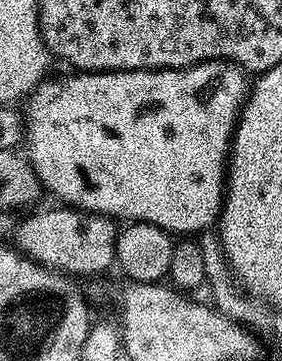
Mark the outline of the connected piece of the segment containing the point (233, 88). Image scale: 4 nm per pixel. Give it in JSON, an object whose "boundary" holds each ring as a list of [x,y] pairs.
{"boundary":[[[207,60],[204,64],[195,64],[191,68],[138,68],[132,72],[76,71],[71,75],[75,76],[63,76],[60,80],[44,79],[25,100],[26,155],[44,189],[59,199],[56,201],[78,208],[80,212],[91,212],[94,216],[110,216],[119,222],[156,224],[170,234],[200,234],[208,231],[223,211],[231,137],[235,134],[235,123],[239,121],[239,113],[242,112],[249,95],[249,76],[244,68],[240,64],[225,60]]]}

